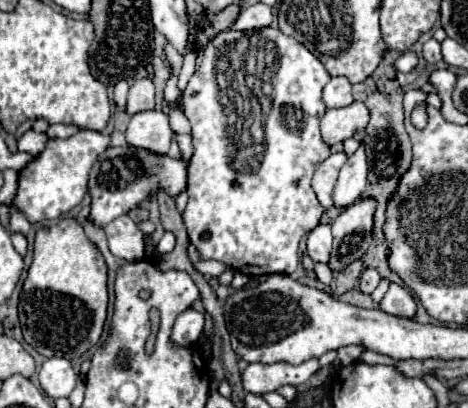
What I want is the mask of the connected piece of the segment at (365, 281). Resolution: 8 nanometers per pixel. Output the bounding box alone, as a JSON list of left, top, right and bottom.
[360,268,380,294]

